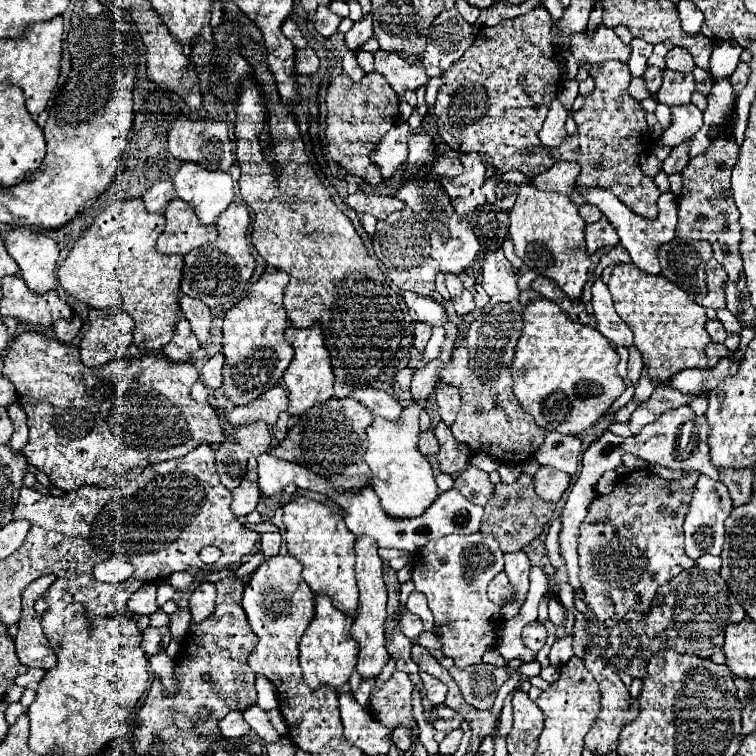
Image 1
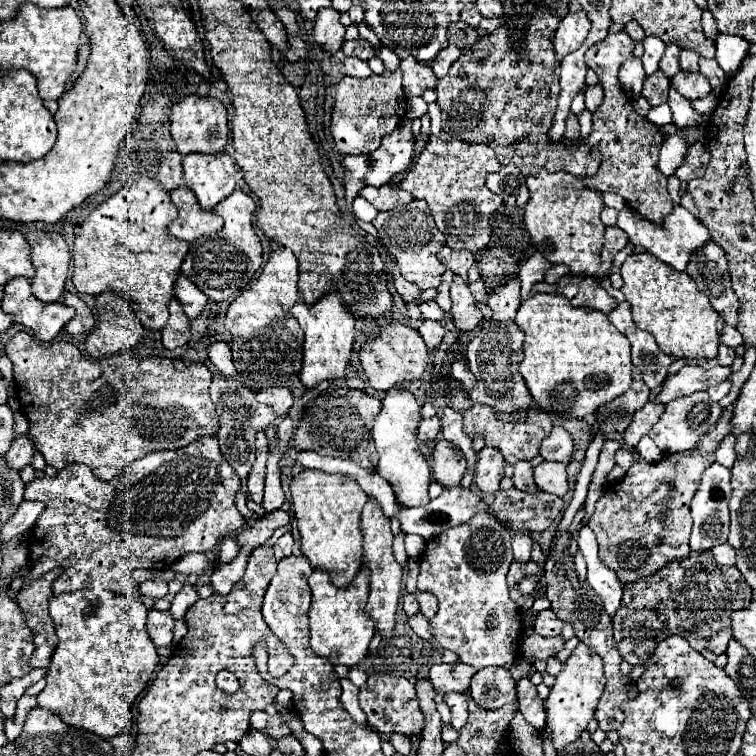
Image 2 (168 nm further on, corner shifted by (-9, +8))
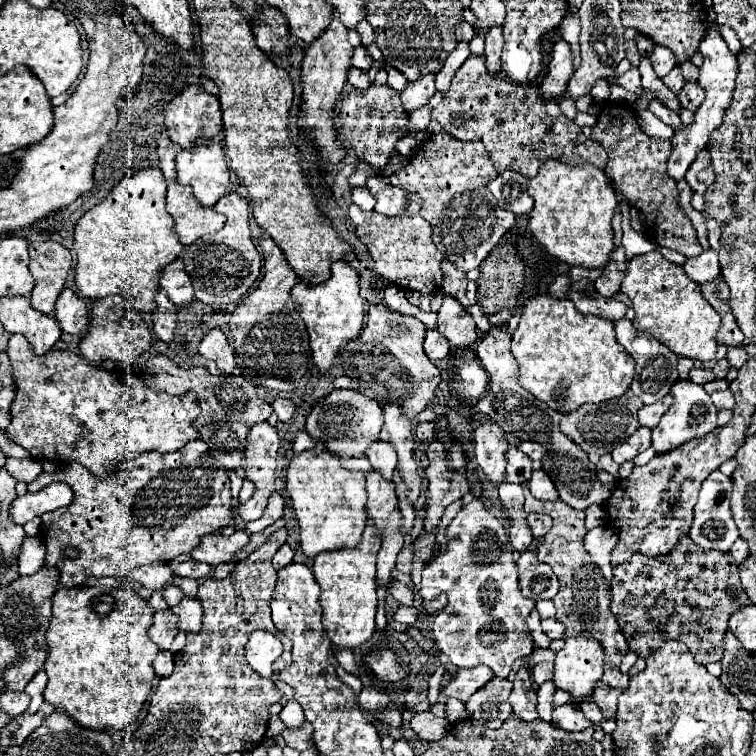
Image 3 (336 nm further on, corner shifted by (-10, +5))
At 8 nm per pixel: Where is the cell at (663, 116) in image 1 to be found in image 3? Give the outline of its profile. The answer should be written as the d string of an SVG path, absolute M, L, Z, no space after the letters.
M642 111L640 113L640 129L650 137L660 137L660 139L670 139L672 137L672 129L666 123L662 123L650 111Z

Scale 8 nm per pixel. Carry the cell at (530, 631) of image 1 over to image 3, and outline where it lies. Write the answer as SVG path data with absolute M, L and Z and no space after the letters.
M542 619L542 631L550 639L564 639L564 625L558 619Z

